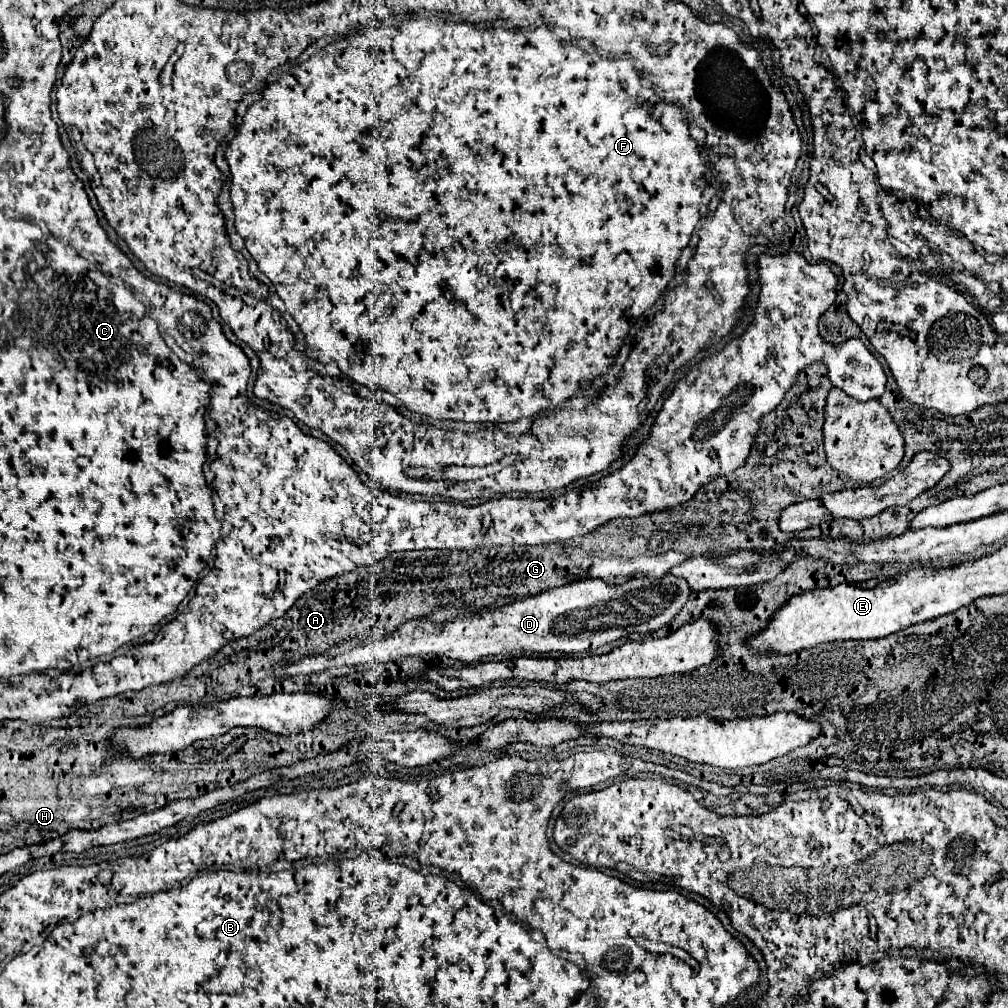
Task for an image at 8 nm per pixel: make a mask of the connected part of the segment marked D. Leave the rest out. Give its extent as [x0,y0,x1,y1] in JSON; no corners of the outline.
[393,574,691,664]

